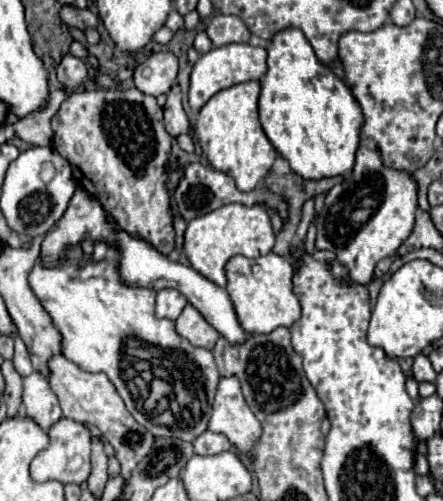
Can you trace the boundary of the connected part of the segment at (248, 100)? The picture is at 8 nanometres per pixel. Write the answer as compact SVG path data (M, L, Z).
M244 82L220 90L214 94L198 112L194 132L200 138L200 146L208 156L208 162L226 172L236 180L236 186L242 192L254 190L260 180L270 172L278 152L266 138L260 120L258 120L258 96L260 96L260 82Z

